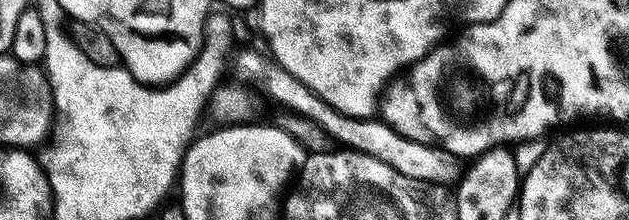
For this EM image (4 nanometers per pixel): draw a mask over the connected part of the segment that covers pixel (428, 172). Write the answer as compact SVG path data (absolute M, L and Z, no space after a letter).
M333 111L327 121L327 128L329 134L340 143L337 145L353 152L363 152L365 156L378 158L394 170L398 170L398 174L411 180L427 180L433 184L448 186L461 179L461 157L453 156L451 152L445 152L443 148L437 148L423 140L408 140L394 131L389 124L385 124L383 119L343 116L340 112Z

